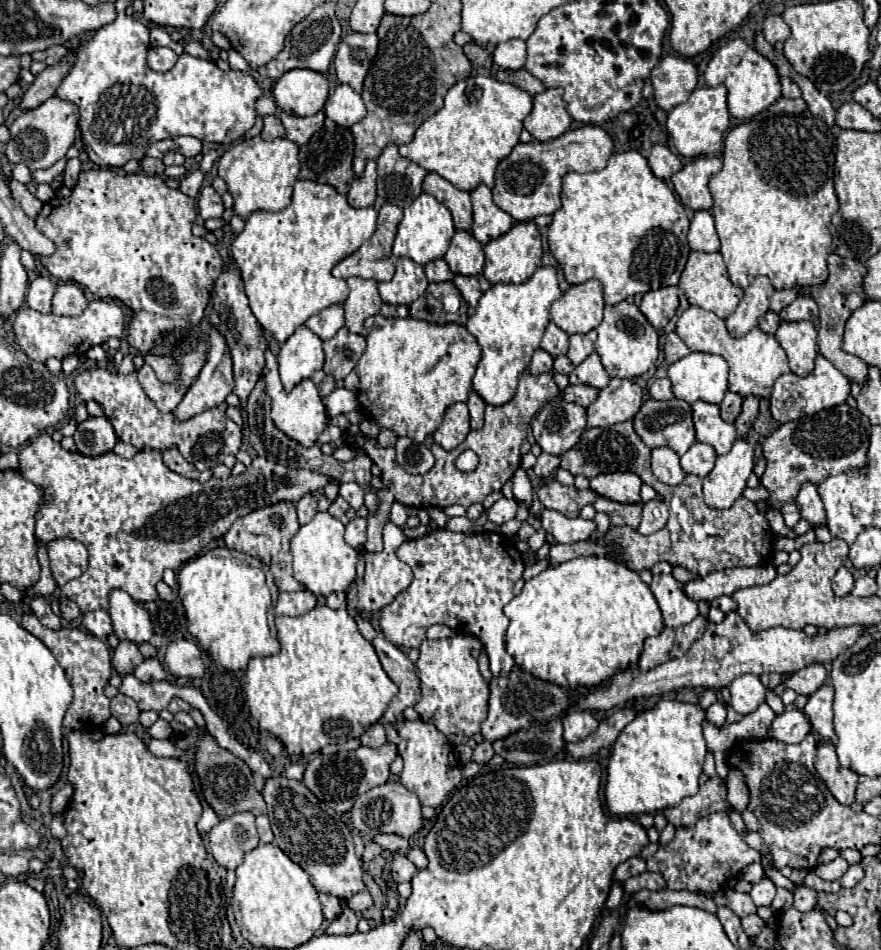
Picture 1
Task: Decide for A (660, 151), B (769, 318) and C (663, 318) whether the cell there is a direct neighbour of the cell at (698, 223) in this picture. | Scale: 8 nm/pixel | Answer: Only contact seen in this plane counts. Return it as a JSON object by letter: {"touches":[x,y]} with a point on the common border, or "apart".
{"A":"apart","B":"apart","C":"apart"}

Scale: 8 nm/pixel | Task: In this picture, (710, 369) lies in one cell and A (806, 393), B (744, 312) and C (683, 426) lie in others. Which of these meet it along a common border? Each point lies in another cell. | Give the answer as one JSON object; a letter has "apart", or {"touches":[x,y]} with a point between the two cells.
{"A":"apart","B":"apart","C":{"touches":[683,400]}}

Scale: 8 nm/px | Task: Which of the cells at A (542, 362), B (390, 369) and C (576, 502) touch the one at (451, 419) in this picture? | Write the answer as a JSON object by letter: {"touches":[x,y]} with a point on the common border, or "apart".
{"A":"apart","B":{"touches":[444,414]},"C":"apart"}

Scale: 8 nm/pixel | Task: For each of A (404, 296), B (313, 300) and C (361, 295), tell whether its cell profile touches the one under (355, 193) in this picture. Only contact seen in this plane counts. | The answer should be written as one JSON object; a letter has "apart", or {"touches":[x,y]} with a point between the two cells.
{"A":"apart","B":{"touches":[355,207]},"C":"apart"}

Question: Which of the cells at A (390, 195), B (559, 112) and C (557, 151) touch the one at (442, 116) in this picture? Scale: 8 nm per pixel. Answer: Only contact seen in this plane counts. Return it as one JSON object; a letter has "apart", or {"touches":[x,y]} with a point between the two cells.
{"A":{"touches":[410,160]},"B":{"touches":[529,112]},"C":{"touches":[501,160]}}

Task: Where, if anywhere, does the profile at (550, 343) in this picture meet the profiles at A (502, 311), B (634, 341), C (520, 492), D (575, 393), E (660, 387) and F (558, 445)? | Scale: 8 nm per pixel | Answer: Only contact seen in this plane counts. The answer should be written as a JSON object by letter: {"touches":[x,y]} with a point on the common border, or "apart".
{"A":{"touches":[543,334]},"B":"apart","C":"apart","D":"apart","E":"apart","F":"apart"}

